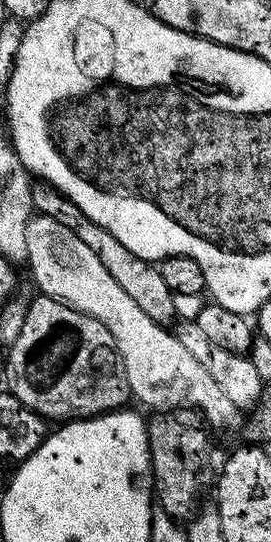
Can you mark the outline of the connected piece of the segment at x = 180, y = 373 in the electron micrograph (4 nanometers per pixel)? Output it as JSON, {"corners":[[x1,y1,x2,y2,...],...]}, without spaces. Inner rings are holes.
{"corners":[[36,213,28,220,25,228,25,248,27,249,25,261,31,265,31,278,39,285,37,288,39,294,47,294,59,302,69,304,93,316,93,320,101,320,101,324,109,328,119,349,125,376,129,380,129,388,136,399,139,397,145,405,152,406,152,411,155,412,170,412,183,407,194,408,203,415,208,427,216,426,219,430,238,424,240,413,233,400,229,400,229,396,221,392,220,385,217,384,217,380,213,380,213,376,209,376,205,364,201,364,201,360,195,359,186,351,185,344,181,344,172,331,170,334,167,331,170,329,166,325,149,320,149,316,145,316,145,312,141,312,135,301,117,285,117,280,113,280,113,276,105,272,105,264,101,264,101,260,97,260,97,255,79,237,73,236,73,232,65,228,65,224]]}

